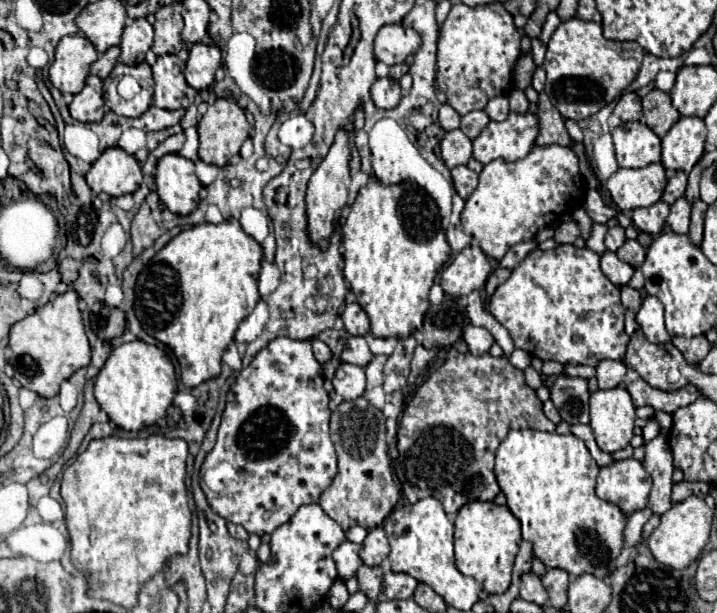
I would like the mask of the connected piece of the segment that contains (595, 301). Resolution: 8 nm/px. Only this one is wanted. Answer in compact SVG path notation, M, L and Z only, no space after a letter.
M562 244L556 250L534 250L512 276L490 296L488 312L510 332L514 346L540 360L598 366L600 360L622 360L628 346L620 288L600 270L600 256L590 248Z

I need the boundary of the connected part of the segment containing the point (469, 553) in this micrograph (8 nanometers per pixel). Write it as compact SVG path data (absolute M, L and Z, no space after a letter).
M468 502L456 514L454 530L454 556L456 568L472 576L488 594L502 594L510 586L514 558L520 544L520 520L510 512L508 506L496 502Z

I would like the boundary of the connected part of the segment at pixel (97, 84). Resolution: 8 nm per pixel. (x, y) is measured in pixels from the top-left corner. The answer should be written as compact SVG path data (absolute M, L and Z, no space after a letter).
M88 76L84 90L78 92L70 104L72 118L80 122L100 122L106 112L102 94L102 80L98 76Z

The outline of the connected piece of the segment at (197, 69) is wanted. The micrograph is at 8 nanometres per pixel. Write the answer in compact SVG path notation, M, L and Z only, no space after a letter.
M194 44L190 48L190 58L186 62L186 82L196 90L206 90L214 84L214 72L220 68L222 56L216 44Z

